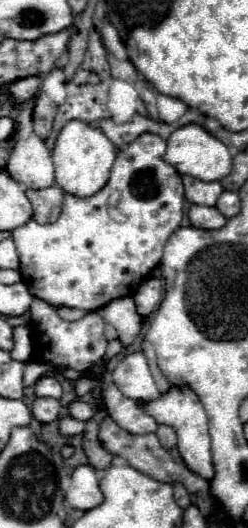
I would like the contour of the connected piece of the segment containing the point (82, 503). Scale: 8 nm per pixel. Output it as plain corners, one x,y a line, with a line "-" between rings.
79,465
73,471
65,499
73,509
81,509
81,511
89,511
103,501
99,481
91,465

